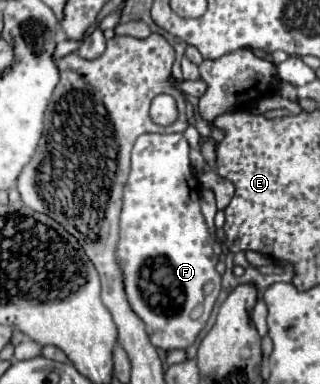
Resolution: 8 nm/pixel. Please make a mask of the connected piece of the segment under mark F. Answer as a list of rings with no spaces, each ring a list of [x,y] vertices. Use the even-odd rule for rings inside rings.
[[[145,133],[137,137],[131,151],[131,173],[123,191],[119,227],[117,263],[123,269],[123,285],[131,309],[145,323],[147,335],[155,347],[165,351],[187,349],[207,325],[221,291],[221,277],[215,271],[217,255],[213,253],[213,235],[209,233],[199,207],[199,181],[189,163],[189,143],[181,133]],[[207,283],[215,285],[211,293],[205,293]]]

